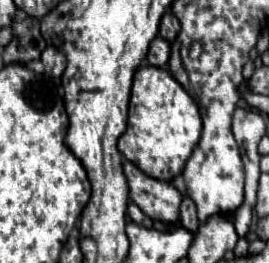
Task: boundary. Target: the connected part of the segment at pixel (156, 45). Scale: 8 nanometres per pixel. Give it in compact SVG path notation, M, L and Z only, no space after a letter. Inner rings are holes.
M155 37L149 45L149 53L147 53L147 63L155 65L155 67L165 67L169 61L169 43L161 37Z

